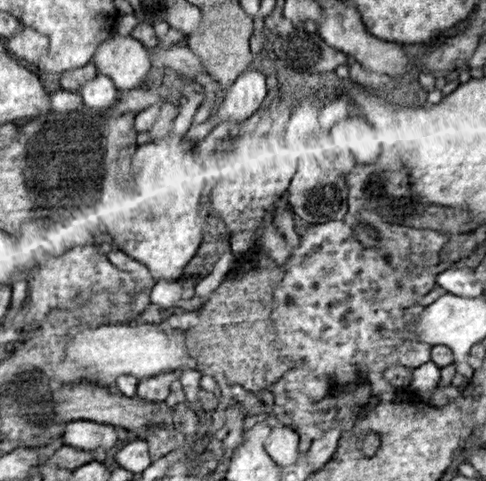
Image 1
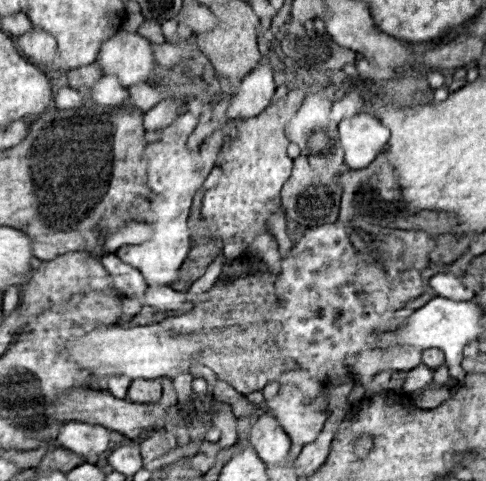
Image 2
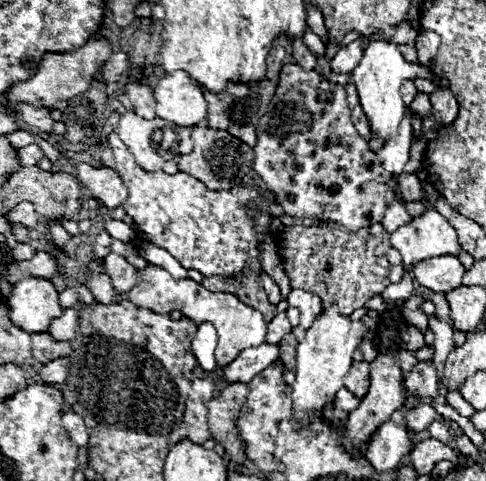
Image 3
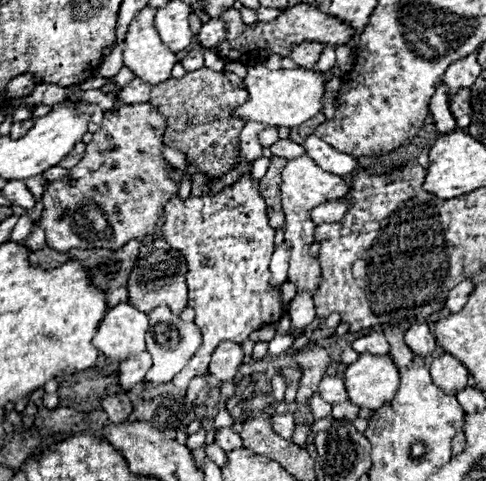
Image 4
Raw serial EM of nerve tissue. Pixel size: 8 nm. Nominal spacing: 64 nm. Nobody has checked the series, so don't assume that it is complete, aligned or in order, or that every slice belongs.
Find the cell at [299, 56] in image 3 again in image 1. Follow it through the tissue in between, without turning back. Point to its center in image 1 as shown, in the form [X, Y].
[460, 248]

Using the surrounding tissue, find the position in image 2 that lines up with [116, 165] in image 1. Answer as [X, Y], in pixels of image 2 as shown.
[124, 162]

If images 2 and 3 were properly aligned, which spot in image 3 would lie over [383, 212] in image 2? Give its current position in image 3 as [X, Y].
[255, 98]

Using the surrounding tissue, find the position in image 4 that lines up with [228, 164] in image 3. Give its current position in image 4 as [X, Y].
[161, 260]

